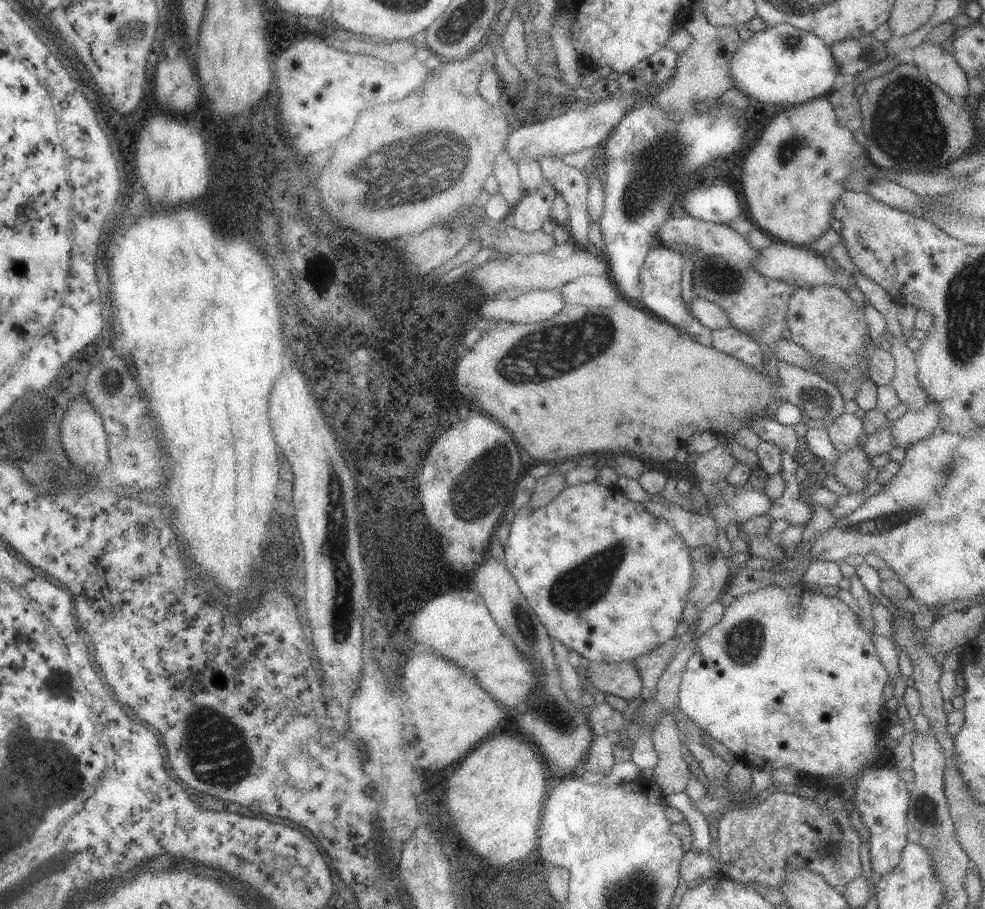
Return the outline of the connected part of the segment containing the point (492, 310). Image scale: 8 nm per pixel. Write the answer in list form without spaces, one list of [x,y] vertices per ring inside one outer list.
[[[536,289],[494,298],[480,308],[480,316],[499,324],[534,323],[554,316],[564,305],[561,293],[557,290]]]

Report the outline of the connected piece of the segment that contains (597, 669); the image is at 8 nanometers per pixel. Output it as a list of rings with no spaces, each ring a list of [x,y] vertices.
[[[633,662],[591,663],[586,681],[604,695],[612,694],[628,701],[640,695],[643,687]]]

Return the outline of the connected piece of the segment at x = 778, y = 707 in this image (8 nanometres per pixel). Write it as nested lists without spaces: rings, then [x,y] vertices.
[[[804,582],[794,583],[790,586],[768,584],[755,592],[748,592],[731,598],[725,603],[725,611],[717,624],[714,624],[695,644],[692,656],[686,661],[686,666],[682,675],[682,680],[678,691],[677,708],[684,716],[695,722],[714,740],[724,744],[730,752],[734,752],[737,760],[748,765],[752,765],[759,771],[771,771],[776,768],[795,768],[804,772],[806,776],[811,776],[816,780],[820,776],[830,778],[833,786],[843,786],[848,780],[856,782],[856,800],[866,800],[866,810],[864,804],[856,804],[856,808],[862,812],[862,822],[864,831],[870,835],[870,864],[876,878],[892,872],[897,867],[901,857],[902,849],[908,844],[906,834],[910,829],[906,812],[910,804],[910,785],[898,775],[898,771],[885,761],[887,753],[878,750],[878,742],[883,737],[878,731],[880,720],[882,720],[882,710],[884,705],[884,686],[888,682],[888,673],[880,659],[878,658],[872,633],[869,633],[861,623],[859,616],[844,602],[836,597],[828,597],[816,591],[816,586],[808,586]]]

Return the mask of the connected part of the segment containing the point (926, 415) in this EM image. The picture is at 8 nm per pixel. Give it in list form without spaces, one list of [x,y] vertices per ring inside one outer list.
[[[928,402],[919,411],[907,411],[893,422],[891,430],[894,447],[907,449],[920,439],[938,431],[938,407]]]

